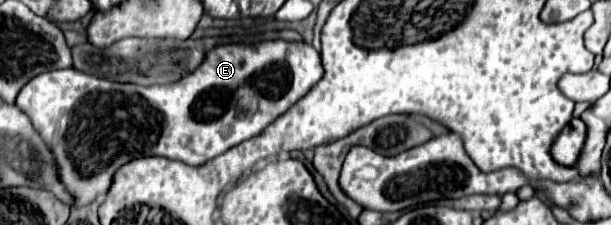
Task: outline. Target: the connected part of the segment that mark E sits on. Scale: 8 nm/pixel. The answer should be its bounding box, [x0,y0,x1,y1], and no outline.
[16,41,324,205]

